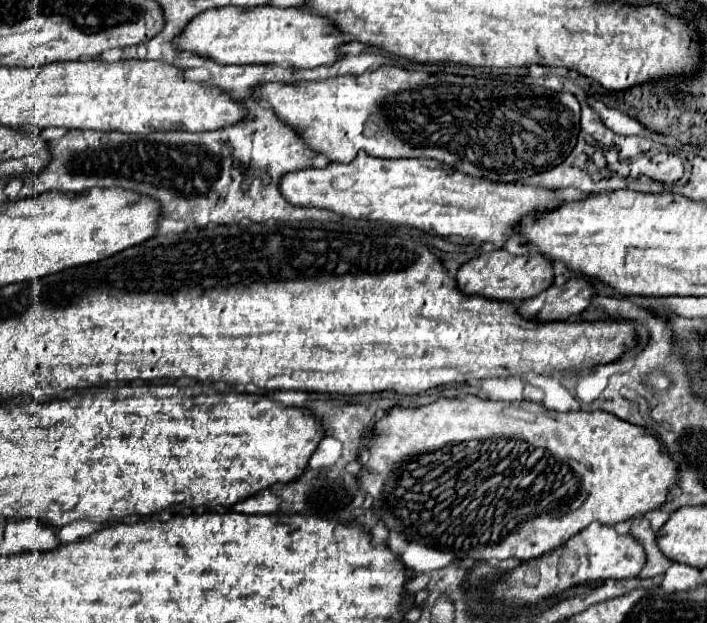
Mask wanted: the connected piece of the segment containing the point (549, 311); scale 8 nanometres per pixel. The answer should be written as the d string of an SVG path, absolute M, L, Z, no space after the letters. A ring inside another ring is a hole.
M569 279L563 287L549 287L533 299L519 305L521 315L539 321L565 321L569 317L579 317L595 295L595 289L585 279Z

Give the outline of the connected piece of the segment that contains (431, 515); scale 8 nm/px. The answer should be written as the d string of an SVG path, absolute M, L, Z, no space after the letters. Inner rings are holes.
M475 395L467 397L455 397L455 399L437 399L431 405L417 407L417 409L401 409L395 407L391 409L383 419L379 419L373 427L375 435L369 439L369 461L363 465L359 471L359 483L361 487L371 495L373 505L371 509L375 511L381 521L385 521L389 531L403 533L409 541L421 543L425 537L427 547L437 547L449 553L455 553L459 557L471 557L475 561L495 561L495 559L509 559L517 557L521 561L541 557L545 553L551 553L565 545L565 541L579 531L583 531L587 525L593 521L599 521L603 525L613 525L619 521L629 521L633 517L645 515L653 509L659 509L671 491L671 487L677 483L677 461L667 455L663 445L659 445L657 437L653 435L651 429L637 427L631 423L625 423L617 419L615 415L603 413L603 411L567 411L567 413L557 413L549 411L539 403L531 401L493 401L493 399L481 399ZM511 415L529 415L531 421L511 417Z

